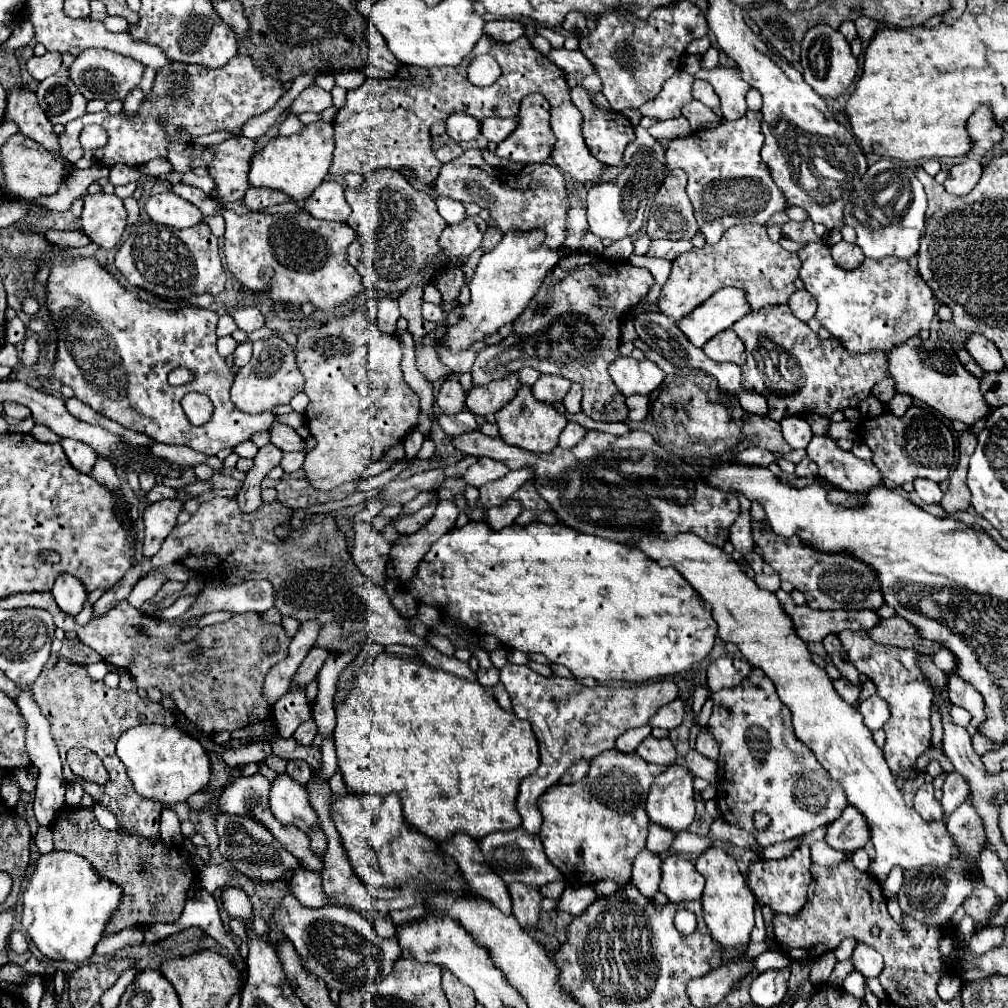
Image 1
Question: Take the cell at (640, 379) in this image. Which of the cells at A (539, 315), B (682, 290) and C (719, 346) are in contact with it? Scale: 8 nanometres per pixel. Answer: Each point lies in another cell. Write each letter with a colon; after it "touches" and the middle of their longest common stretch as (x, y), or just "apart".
A: touches (612, 379)
B: apart
C: apart

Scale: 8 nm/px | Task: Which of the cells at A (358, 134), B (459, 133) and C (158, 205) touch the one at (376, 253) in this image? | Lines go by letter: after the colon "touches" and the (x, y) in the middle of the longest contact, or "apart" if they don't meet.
A: touches (382, 168)
B: apart
C: apart

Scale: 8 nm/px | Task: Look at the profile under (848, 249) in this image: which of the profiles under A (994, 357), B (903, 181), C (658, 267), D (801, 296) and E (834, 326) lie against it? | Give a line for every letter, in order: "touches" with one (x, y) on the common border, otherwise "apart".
A: apart
B: touches (861, 249)
C: apart
D: apart
E: touches (842, 267)

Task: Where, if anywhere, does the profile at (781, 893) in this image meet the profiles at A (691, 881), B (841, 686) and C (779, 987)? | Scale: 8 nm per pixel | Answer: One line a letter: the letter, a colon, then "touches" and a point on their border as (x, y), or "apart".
A: apart
B: apart
C: apart

